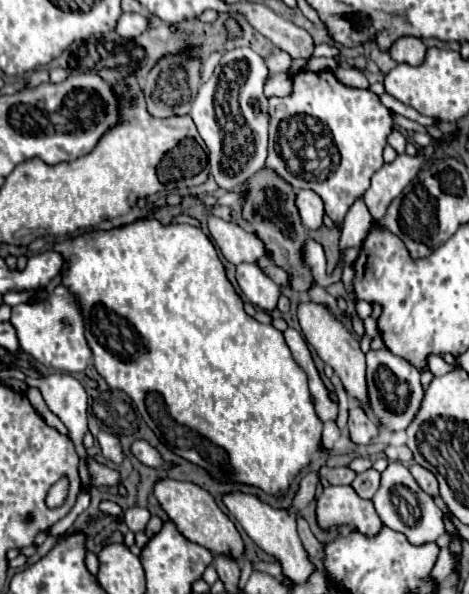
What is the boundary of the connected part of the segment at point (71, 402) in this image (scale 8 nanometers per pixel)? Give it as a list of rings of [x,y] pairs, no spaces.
[[[48,375],[44,379],[35,379],[29,376],[24,381],[27,387],[38,387],[42,391],[42,397],[50,411],[62,419],[62,423],[68,429],[70,439],[76,445],[76,451],[80,459],[79,475],[83,485],[91,486],[91,479],[88,473],[87,458],[88,454],[84,451],[82,437],[88,431],[86,425],[86,409],[88,409],[88,399],[86,391],[70,375]]]

